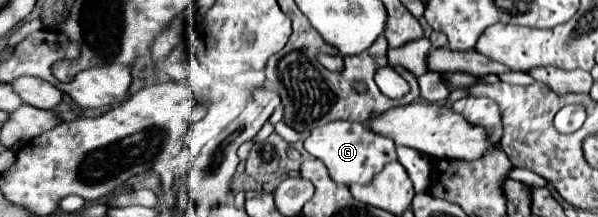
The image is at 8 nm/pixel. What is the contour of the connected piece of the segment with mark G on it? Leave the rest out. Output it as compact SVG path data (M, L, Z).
M343 120L329 122L321 128L311 130L311 134L305 140L305 150L313 158L319 158L329 168L329 176L337 184L345 184L345 186L369 184L375 172L381 172L385 164L397 160L393 140L369 132L369 128L363 128L363 124L353 124L353 122L343 122Z

